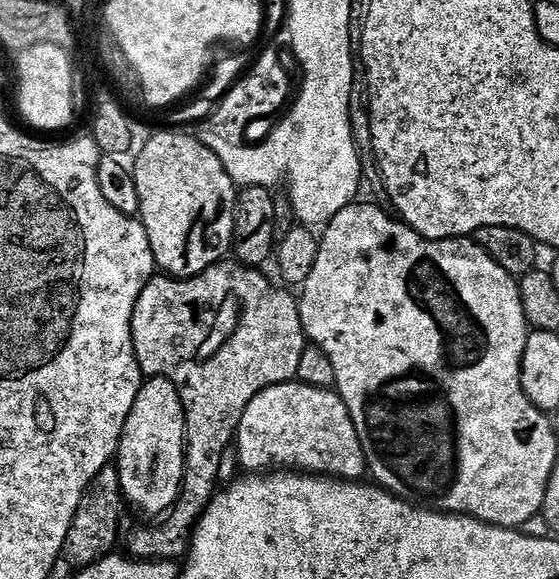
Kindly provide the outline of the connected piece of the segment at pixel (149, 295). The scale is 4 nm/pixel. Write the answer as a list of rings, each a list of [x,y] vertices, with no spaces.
[[[220,261],[211,267],[206,267],[200,275],[194,275],[192,279],[172,279],[170,277],[153,277],[144,286],[142,293],[137,297],[137,305],[135,312],[131,318],[131,336],[133,337],[133,345],[135,346],[135,356],[139,362],[139,368],[148,376],[154,377],[160,375],[170,381],[177,389],[177,393],[183,402],[185,409],[185,417],[187,418],[187,442],[185,444],[185,458],[183,461],[183,484],[179,490],[179,496],[174,507],[166,512],[158,520],[156,527],[135,527],[131,532],[126,532],[125,543],[127,539],[127,548],[125,548],[128,556],[137,559],[162,559],[164,561],[179,561],[186,556],[189,550],[191,533],[195,529],[203,510],[207,508],[208,503],[217,493],[218,465],[221,462],[222,451],[232,444],[235,432],[239,429],[239,422],[245,413],[245,409],[249,405],[249,401],[253,401],[253,397],[257,397],[257,393],[261,393],[267,387],[272,387],[278,383],[290,383],[295,379],[297,373],[297,364],[301,361],[301,353],[305,346],[305,336],[303,334],[303,326],[301,325],[301,317],[299,316],[299,301],[293,294],[290,295],[288,288],[283,285],[274,287],[265,276],[262,270],[252,269],[238,261]]]

